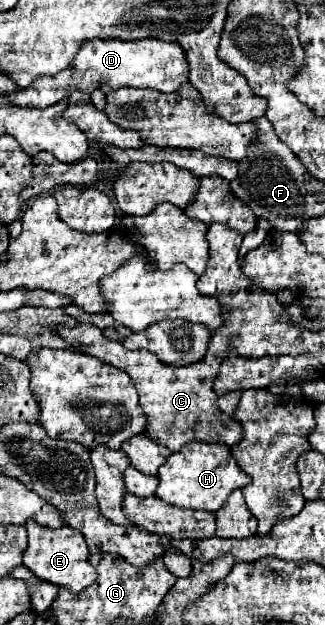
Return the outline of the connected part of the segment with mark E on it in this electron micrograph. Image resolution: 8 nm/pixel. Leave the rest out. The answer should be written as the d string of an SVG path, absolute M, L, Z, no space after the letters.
M29 520L25 524L27 528L27 536L29 536L29 544L25 548L25 556L23 556L23 564L41 580L65 586L73 592L81 592L83 588L87 588L89 584L93 584L97 580L97 570L89 564L89 548L85 544L85 538L81 536L81 532L63 526L63 528L49 528L49 526L41 526L35 520Z

